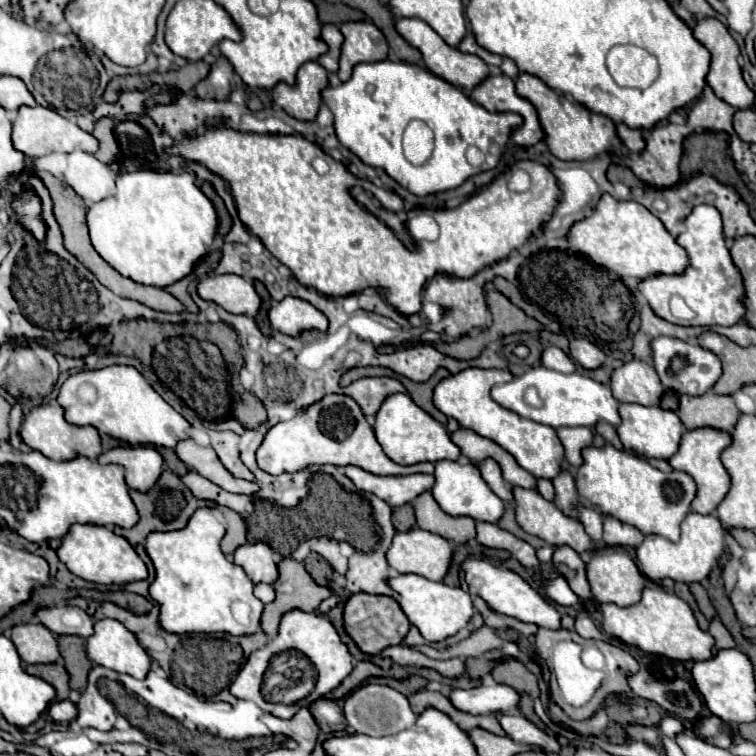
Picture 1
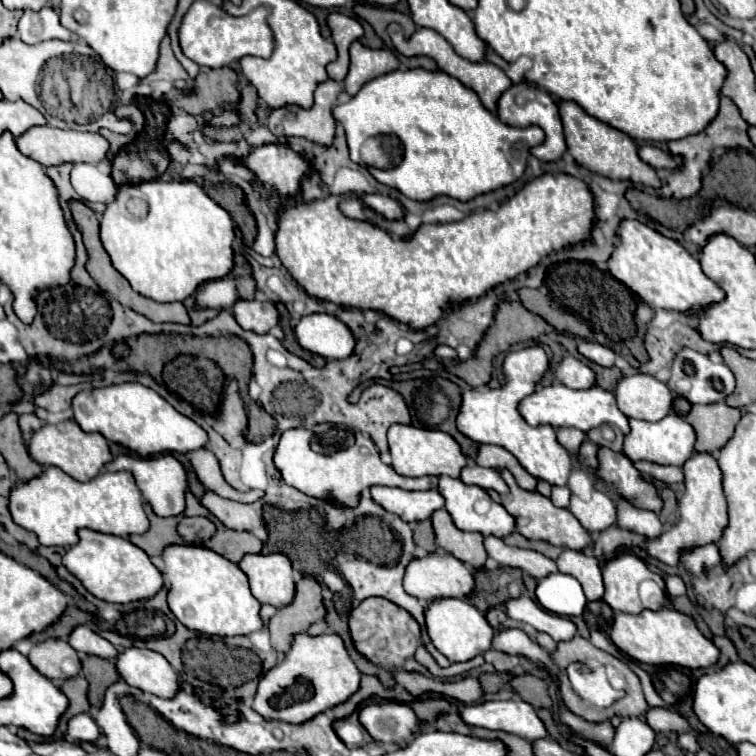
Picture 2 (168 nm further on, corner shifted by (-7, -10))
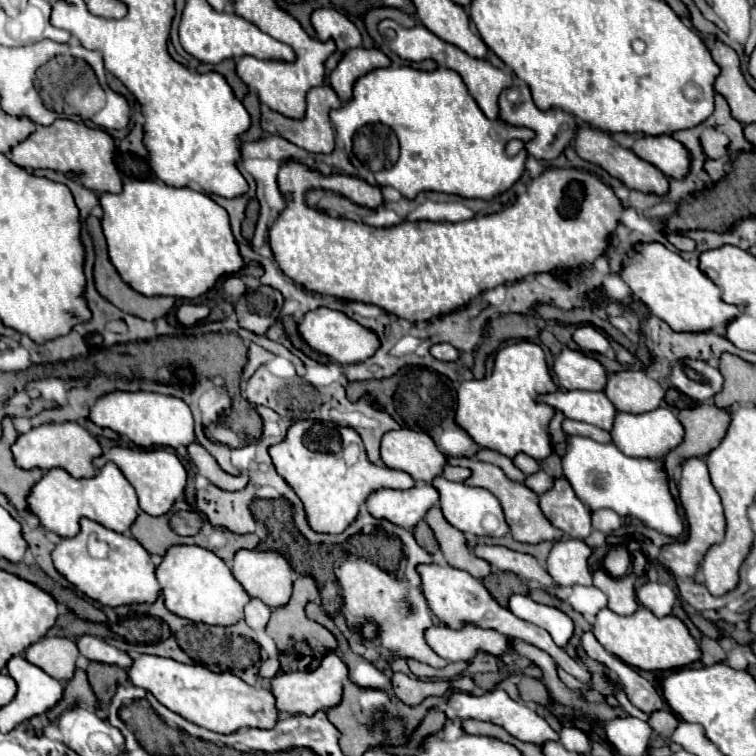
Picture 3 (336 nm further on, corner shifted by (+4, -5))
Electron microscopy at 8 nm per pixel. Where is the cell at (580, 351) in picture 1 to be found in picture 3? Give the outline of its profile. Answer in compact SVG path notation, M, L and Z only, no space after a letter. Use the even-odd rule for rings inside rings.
M586 325L586 327L576 327L576 329L572 331L572 339L574 339L574 343L576 343L582 351L586 351L586 353L606 353L608 347L610 347L610 343L608 343L608 339L604 337L604 333L596 331L596 329L590 327L590 325Z

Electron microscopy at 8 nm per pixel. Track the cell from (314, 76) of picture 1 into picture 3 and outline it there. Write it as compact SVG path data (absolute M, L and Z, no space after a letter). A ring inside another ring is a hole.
M320 85L320 87L312 87L308 91L308 97L306 97L306 115L302 119L290 119L290 117L284 117L268 107L262 107L262 131L264 133L270 133L270 135L280 135L284 139L288 139L290 143L310 151L310 153L332 153L334 149L334 131L332 131L332 125L330 125L330 117L328 117L328 111L334 109L334 107L340 107L342 101L338 99L336 91L328 85Z

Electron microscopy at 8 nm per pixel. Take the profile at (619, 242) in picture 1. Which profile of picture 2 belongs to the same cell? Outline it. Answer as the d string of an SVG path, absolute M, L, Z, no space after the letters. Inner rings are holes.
M623 220L619 226L619 242L607 262L611 274L639 294L653 308L675 310L681 314L697 316L709 304L725 298L723 290L703 274L701 264L679 242L665 238L637 220Z

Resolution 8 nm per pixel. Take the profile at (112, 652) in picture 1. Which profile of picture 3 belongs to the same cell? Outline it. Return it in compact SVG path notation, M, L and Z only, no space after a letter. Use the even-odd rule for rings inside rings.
M156 655L136 657L126 673L130 683L150 691L170 711L216 733L232 733L242 727L270 729L278 719L270 689L254 689L232 673L214 673L202 665L184 665Z

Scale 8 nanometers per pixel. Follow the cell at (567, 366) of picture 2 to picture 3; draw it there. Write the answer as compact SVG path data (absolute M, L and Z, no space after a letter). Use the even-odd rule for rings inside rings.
M562 349L556 357L554 367L556 383L560 389L584 389L584 391L602 391L606 381L604 367L582 351Z

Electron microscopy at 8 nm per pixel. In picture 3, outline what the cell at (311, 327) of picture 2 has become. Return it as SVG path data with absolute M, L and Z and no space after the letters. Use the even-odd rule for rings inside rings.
M318 307L316 311L308 311L302 319L302 323L298 325L298 333L300 337L316 351L332 357L336 363L340 365L350 365L350 363L360 363L364 359L368 359L370 355L374 355L374 351L380 347L378 337L364 329L362 325L358 325L356 321L352 321L350 317L346 317L340 311L332 311L328 307Z

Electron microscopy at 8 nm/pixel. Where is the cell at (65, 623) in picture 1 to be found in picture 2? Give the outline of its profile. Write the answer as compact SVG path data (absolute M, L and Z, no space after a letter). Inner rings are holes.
M77 626L69 636L69 644L77 652L85 652L85 654L93 654L99 658L109 658L109 660L115 660L119 654L111 642L101 638L97 632L91 632L89 626Z

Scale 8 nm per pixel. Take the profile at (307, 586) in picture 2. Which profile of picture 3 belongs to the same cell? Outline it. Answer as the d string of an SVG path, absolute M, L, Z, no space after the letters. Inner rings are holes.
M298 577L294 581L294 593L292 593L292 599L288 601L288 605L284 607L278 607L272 611L272 617L266 625L266 633L274 639L274 643L278 645L278 649L282 651L282 665L280 665L280 671L284 669L302 669L302 671L308 671L308 669L316 669L316 665L320 665L324 653L328 649L336 649L336 637L326 629L322 627L320 623L316 621L310 621L304 613L304 607L308 601L314 601L318 597L318 587L314 583L312 577Z

